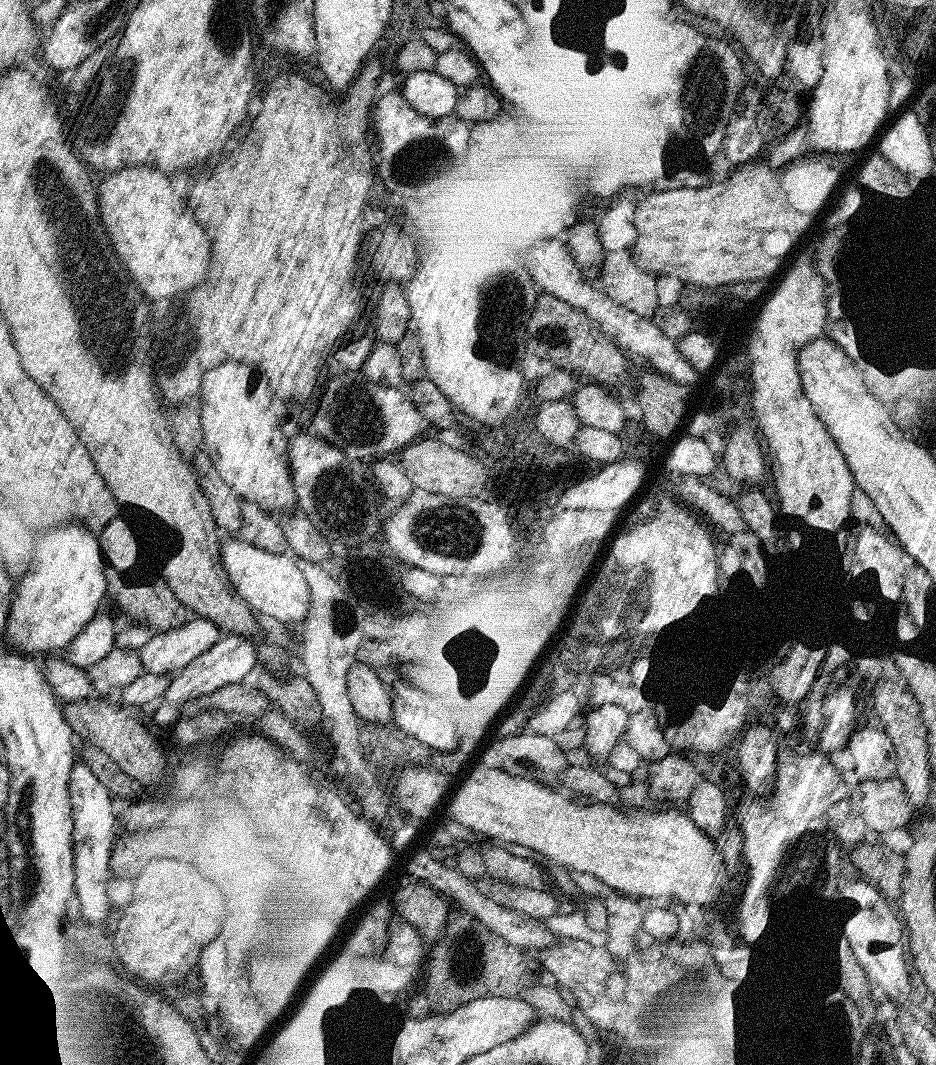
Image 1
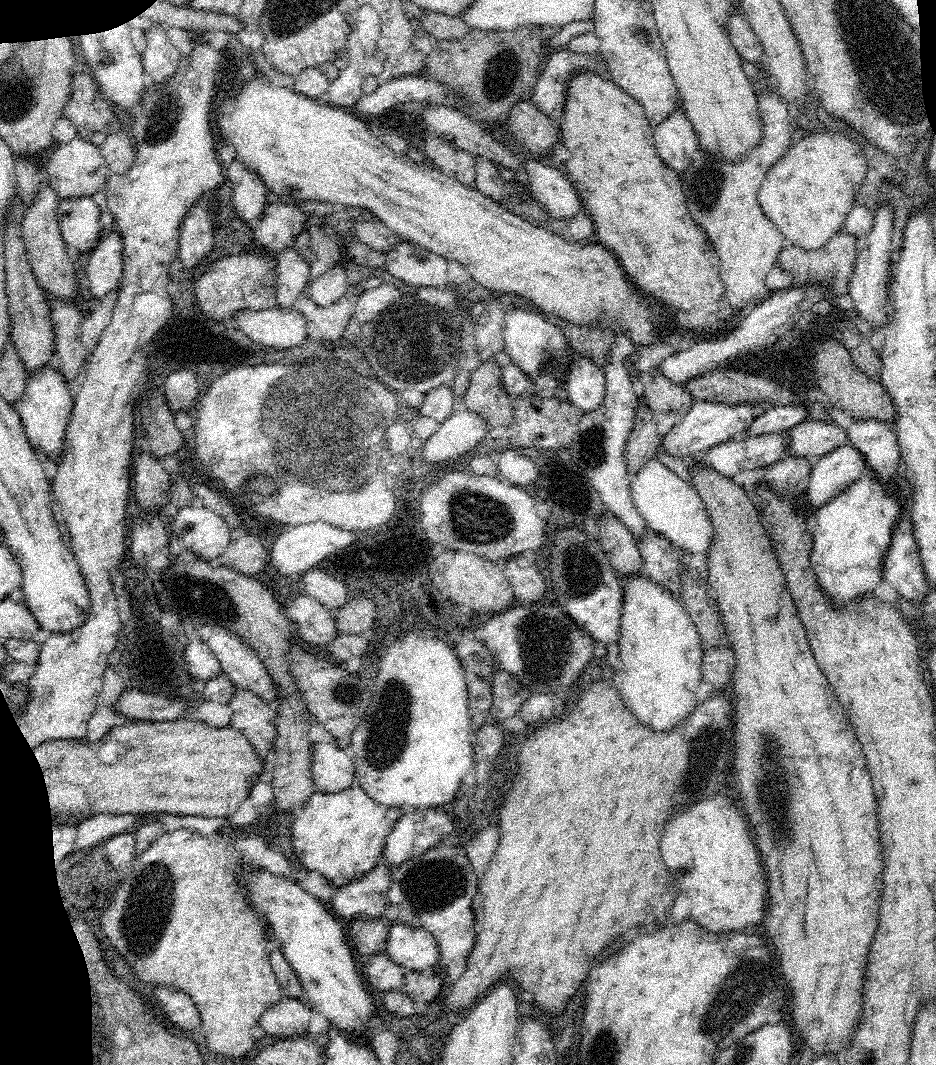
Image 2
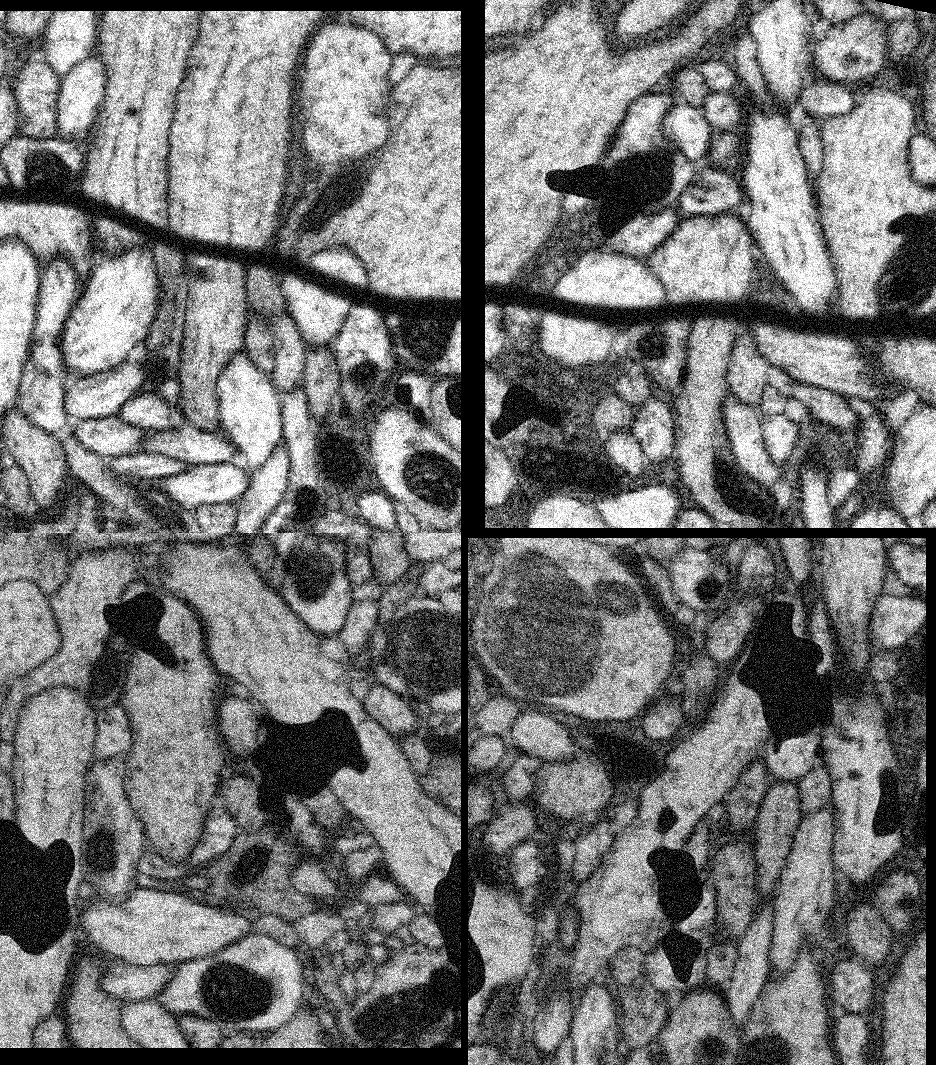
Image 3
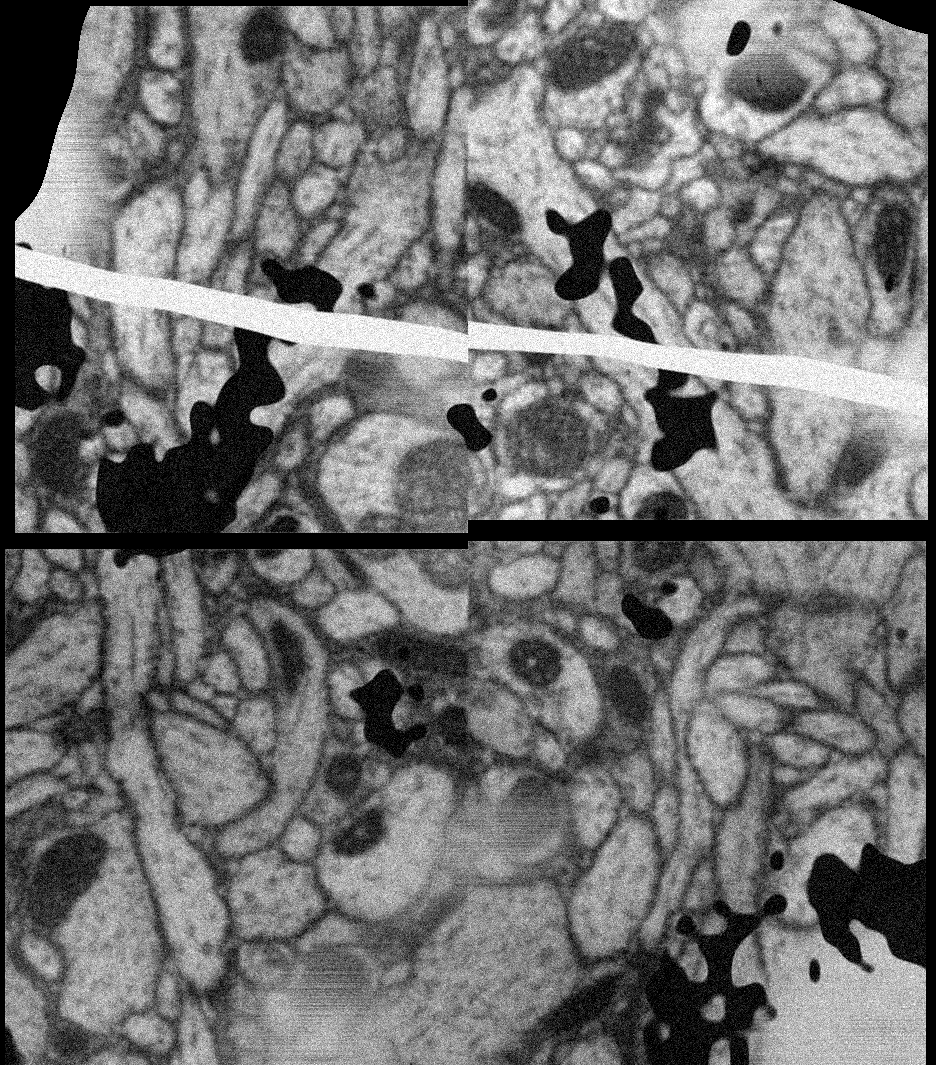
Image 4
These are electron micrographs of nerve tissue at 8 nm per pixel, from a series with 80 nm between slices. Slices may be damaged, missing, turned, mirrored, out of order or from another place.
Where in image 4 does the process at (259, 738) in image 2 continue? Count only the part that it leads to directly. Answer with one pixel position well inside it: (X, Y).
(254, 719)

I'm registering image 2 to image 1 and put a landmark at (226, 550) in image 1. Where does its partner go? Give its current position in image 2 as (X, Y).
(696, 529)

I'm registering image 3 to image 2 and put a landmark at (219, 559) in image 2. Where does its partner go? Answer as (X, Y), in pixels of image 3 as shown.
(686, 547)

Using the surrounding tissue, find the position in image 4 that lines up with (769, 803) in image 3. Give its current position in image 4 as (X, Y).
(243, 285)

